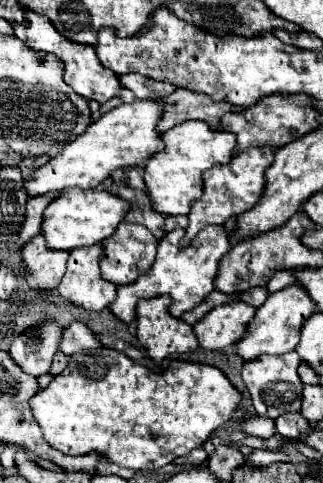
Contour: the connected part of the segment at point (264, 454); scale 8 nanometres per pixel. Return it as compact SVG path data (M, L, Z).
M255 450L245 462L247 464L257 464L257 466L267 466L273 462L287 462L287 454L283 452L267 452L267 450Z

